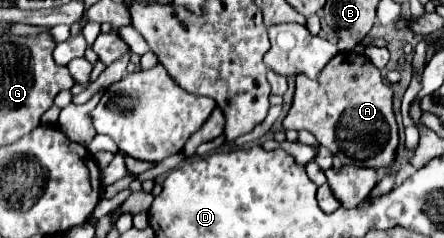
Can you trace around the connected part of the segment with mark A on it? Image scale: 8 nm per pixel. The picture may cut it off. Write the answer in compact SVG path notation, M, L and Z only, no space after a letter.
M347 53L327 63L317 79L307 79L305 73L295 77L297 89L293 105L283 119L283 129L305 129L315 135L317 143L329 149L343 165L365 165L381 169L393 163L399 145L397 123L391 107L391 85L381 77L381 71L365 57L347 59Z

